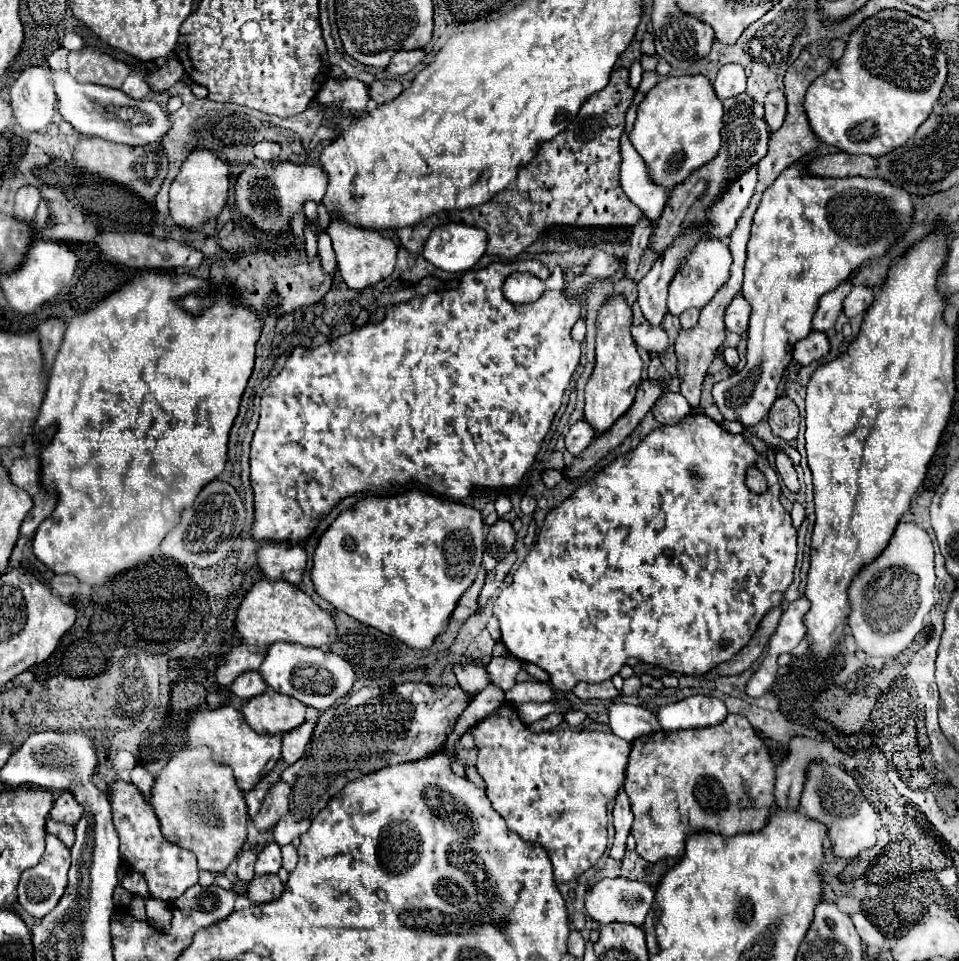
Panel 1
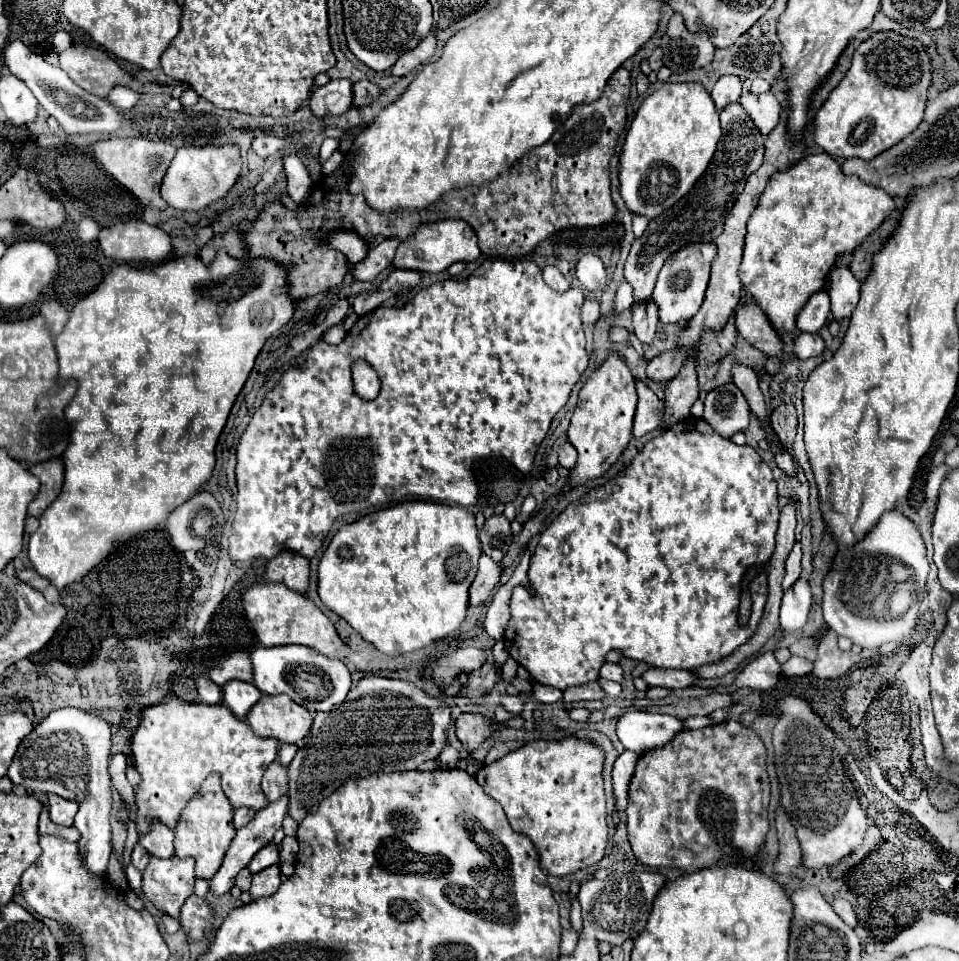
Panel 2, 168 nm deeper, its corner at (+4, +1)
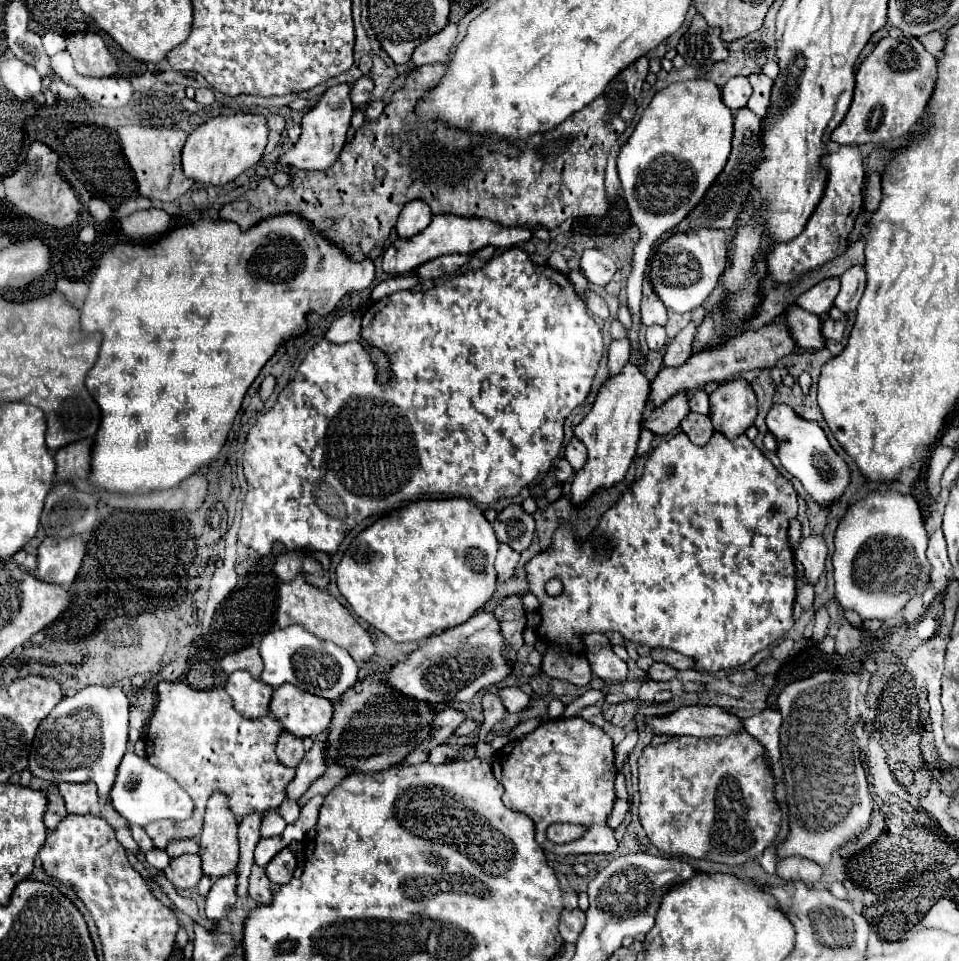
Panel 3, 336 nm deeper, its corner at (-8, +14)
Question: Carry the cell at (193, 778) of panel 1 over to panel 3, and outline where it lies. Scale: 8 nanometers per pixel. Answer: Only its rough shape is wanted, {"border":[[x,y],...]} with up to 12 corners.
{"border":[[223,793],[207,803],[199,835],[207,877],[231,873],[239,861],[237,819]]}

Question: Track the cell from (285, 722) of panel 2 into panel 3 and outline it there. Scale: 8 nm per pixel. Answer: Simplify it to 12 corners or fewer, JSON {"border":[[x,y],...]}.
{"border":[[291,683],[273,691],[271,713],[297,737],[317,737],[333,703]]}

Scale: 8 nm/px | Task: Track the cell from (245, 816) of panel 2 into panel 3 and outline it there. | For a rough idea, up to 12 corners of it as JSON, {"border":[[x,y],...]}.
{"border":[[251,813],[239,825],[241,855],[237,865],[239,897],[247,895],[253,851],[261,839],[261,815]]}

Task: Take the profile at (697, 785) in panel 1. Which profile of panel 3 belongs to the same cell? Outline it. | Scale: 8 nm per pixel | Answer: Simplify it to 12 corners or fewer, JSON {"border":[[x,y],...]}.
{"border":[[747,731],[639,759],[639,819],[665,855],[741,865],[781,809]]}

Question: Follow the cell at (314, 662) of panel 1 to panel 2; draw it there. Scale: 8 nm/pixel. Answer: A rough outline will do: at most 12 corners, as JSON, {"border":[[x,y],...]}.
{"border":[[257,646],[253,684],[311,712],[345,700],[341,660],[307,646]]}

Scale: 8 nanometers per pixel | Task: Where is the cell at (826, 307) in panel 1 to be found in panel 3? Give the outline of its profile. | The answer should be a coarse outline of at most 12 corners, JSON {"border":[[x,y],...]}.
{"border":[[827,277],[797,299],[815,315],[833,307],[839,277]]}

